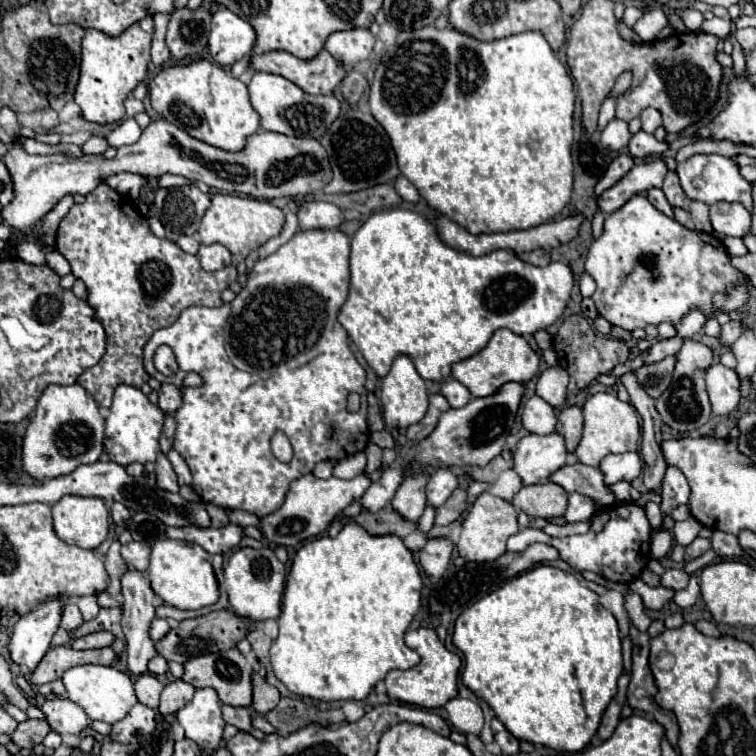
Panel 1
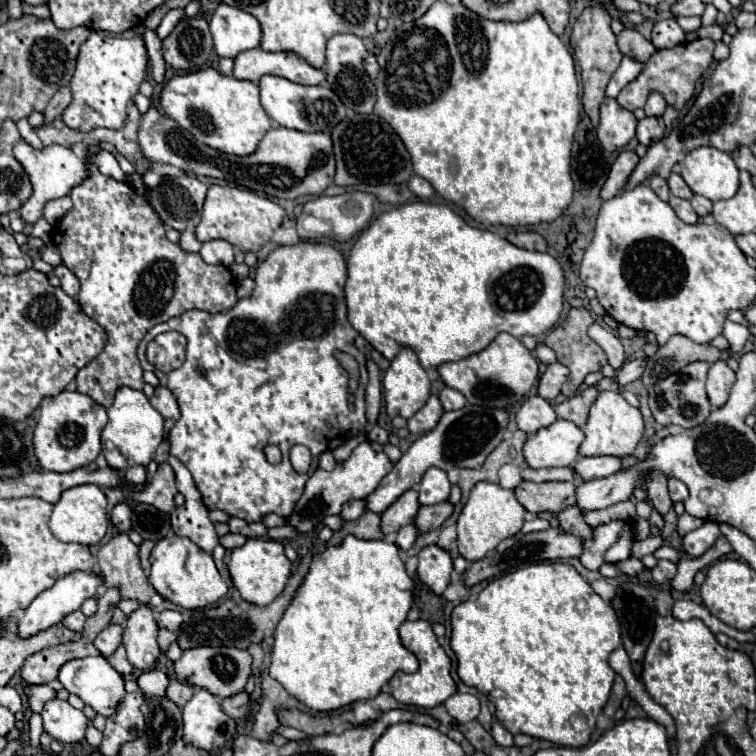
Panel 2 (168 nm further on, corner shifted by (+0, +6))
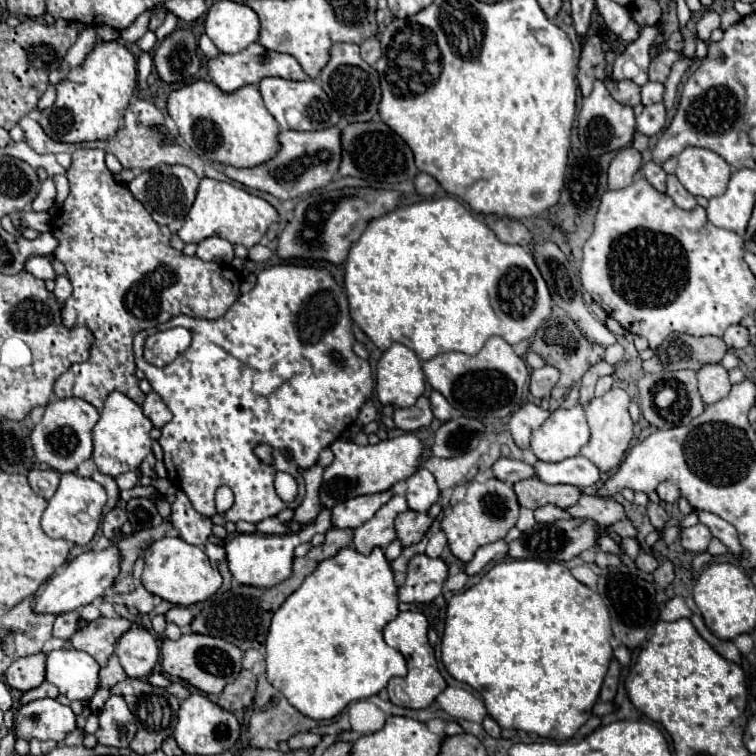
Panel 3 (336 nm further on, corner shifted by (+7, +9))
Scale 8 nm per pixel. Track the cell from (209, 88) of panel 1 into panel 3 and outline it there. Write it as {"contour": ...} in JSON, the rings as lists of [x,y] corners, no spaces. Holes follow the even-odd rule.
{"contour":[[[191,81],[175,91],[169,93],[167,97],[167,113],[175,121],[181,139],[201,157],[207,161],[217,161],[217,163],[227,163],[233,167],[255,167],[271,159],[279,145],[277,145],[277,133],[279,133],[279,123],[271,117],[271,113],[265,109],[259,87],[257,85],[245,85],[237,89],[235,93],[223,93],[215,83],[211,81]]]}

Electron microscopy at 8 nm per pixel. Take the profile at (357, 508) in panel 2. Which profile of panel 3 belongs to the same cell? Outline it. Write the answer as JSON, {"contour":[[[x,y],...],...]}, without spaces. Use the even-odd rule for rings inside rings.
{"contour":[[[323,509],[313,523],[303,527],[299,533],[289,533],[289,535],[261,535],[261,533],[235,533],[227,543],[227,563],[231,575],[241,583],[241,585],[255,585],[259,589],[277,585],[279,581],[285,581],[291,577],[291,563],[293,563],[293,549],[305,541],[311,541],[315,533],[327,533],[331,529],[331,509]]]}

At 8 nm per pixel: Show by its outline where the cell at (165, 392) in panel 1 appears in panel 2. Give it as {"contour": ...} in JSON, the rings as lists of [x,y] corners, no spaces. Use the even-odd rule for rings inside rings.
{"contour":[[[158,386],[154,396],[150,398],[150,404],[166,418],[164,420],[164,430],[170,432],[170,428],[176,424],[176,420],[180,418],[180,410],[178,410],[178,402],[174,400],[172,392],[164,386]]]}

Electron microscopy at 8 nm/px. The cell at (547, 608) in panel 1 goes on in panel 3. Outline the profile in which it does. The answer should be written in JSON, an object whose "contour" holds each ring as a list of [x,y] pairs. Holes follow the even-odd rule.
{"contour":[[[510,559],[503,563],[497,563],[493,569],[485,573],[485,577],[473,585],[471,589],[457,593],[451,597],[447,603],[447,619],[445,619],[445,633],[443,633],[443,643],[441,643],[441,653],[443,653],[443,665],[453,675],[457,681],[467,683],[469,687],[477,689],[485,701],[485,707],[489,715],[503,727],[503,729],[521,729],[527,733],[537,733],[539,737],[555,739],[555,741],[567,741],[573,739],[579,727],[591,717],[591,709],[599,697],[599,689],[603,683],[603,677],[607,673],[609,661],[613,659],[613,649],[611,649],[611,621],[607,613],[607,605],[603,605],[603,599],[599,593],[591,591],[583,583],[579,583],[571,571],[561,565],[559,561],[537,561],[537,559]]]}

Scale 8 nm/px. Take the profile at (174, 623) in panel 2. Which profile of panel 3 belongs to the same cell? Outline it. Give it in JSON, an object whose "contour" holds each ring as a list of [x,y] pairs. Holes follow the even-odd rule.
{"contour":[[[173,607],[173,609],[169,609],[169,611],[165,613],[165,619],[167,619],[169,623],[179,625],[181,629],[187,629],[189,623],[191,623],[191,619],[193,619],[193,615],[189,613],[187,607]]]}

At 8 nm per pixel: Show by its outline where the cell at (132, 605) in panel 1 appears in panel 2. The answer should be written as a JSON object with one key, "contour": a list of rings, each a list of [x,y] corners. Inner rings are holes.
{"contour":[[[140,606],[126,622],[124,628],[124,648],[128,652],[128,660],[136,670],[150,670],[154,668],[156,660],[160,658],[160,648],[156,642],[158,626],[152,616],[152,610]]]}

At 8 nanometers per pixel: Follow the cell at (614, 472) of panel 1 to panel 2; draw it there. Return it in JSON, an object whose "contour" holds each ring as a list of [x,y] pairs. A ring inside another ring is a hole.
{"contour":[[[596,456],[596,458],[578,458],[572,466],[574,474],[578,474],[582,480],[596,480],[606,478],[622,468],[620,458],[614,456]]]}

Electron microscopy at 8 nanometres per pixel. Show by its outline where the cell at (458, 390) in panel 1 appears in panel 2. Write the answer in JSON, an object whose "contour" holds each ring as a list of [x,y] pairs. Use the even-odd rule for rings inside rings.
{"contour":[[[444,388],[440,392],[440,402],[442,402],[442,406],[444,406],[446,412],[452,412],[452,410],[460,410],[466,404],[466,398],[458,390]]]}

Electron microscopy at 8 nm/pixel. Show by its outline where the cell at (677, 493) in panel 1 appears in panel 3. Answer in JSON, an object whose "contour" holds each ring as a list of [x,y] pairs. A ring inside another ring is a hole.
{"contour":[[[663,481],[663,483],[657,487],[657,493],[659,493],[661,501],[665,501],[665,503],[675,503],[675,501],[681,497],[679,489],[677,489],[673,483],[669,483],[669,481]]]}

